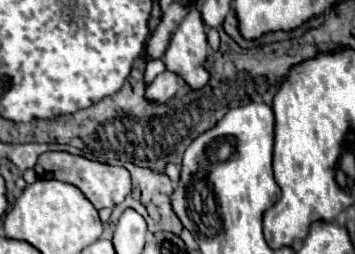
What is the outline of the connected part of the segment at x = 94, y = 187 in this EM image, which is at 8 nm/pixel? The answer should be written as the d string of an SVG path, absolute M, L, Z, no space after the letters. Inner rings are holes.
M44 152L36 166L34 166L38 178L54 178L60 182L68 182L74 184L84 196L86 200L96 208L114 208L116 204L124 202L124 198L130 194L130 174L126 168L120 166L110 166L110 164L100 164L82 156L74 156L68 152Z

